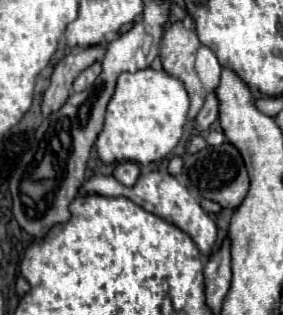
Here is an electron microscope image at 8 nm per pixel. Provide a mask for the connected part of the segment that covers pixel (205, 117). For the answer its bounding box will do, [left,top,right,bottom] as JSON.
[195,91,219,131]

